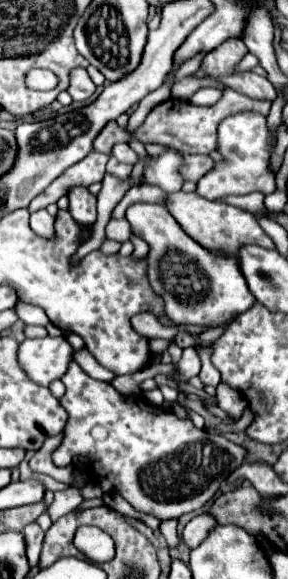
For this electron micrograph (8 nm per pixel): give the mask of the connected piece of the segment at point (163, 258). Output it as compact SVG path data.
M133 204L125 218L131 224L133 234L149 244L147 278L153 292L163 298L165 314L173 322L213 330L229 326L241 312L255 304L255 298L245 284L245 276L241 274L237 256L205 250L205 246L185 234L185 230L165 210L165 206Z

